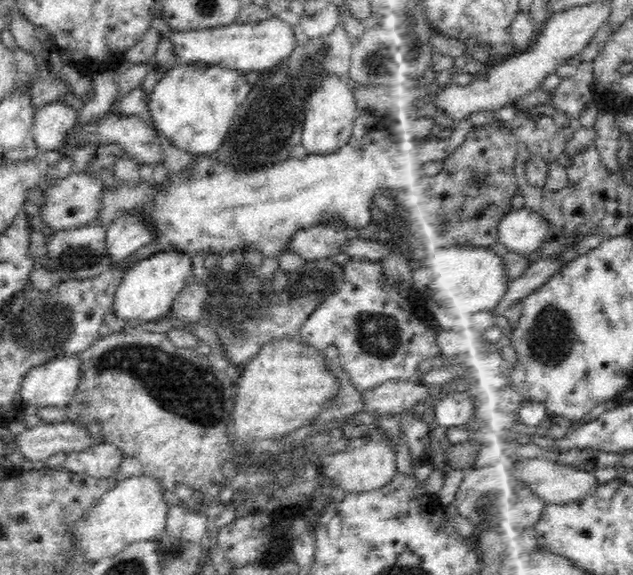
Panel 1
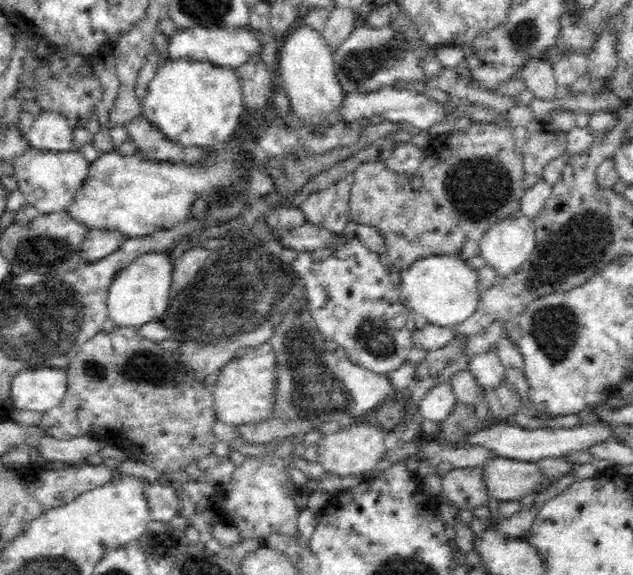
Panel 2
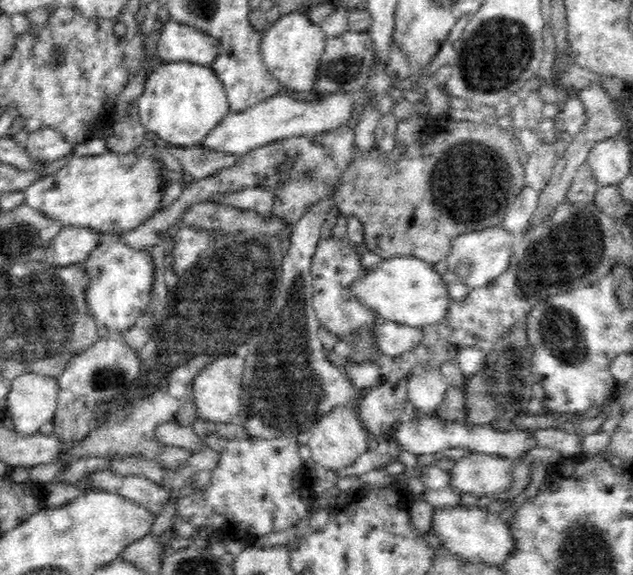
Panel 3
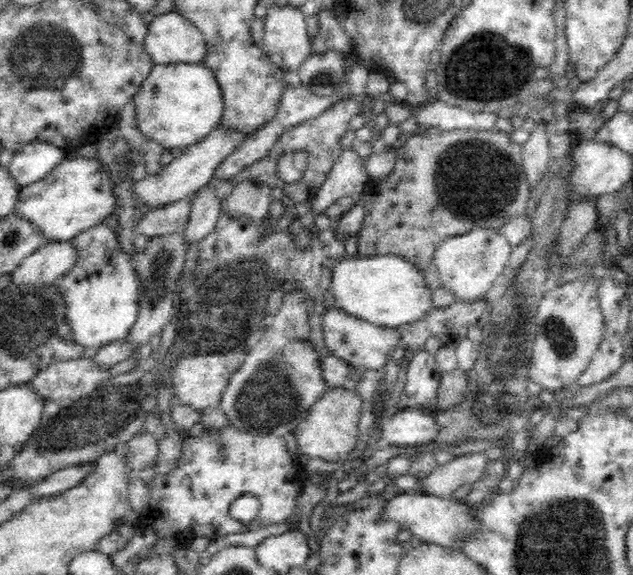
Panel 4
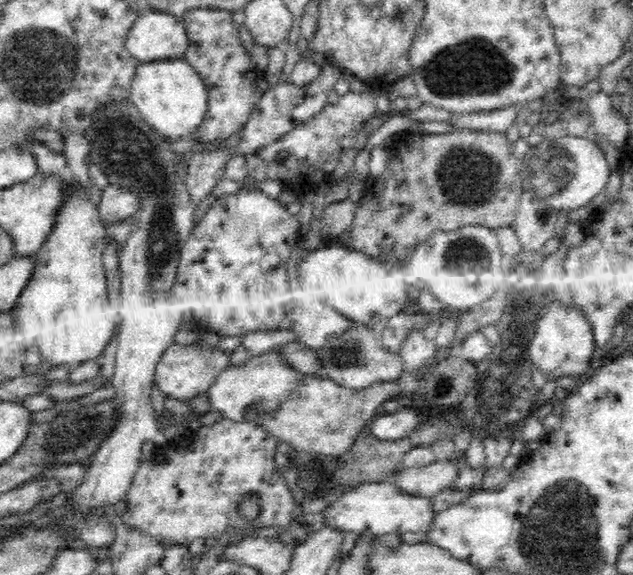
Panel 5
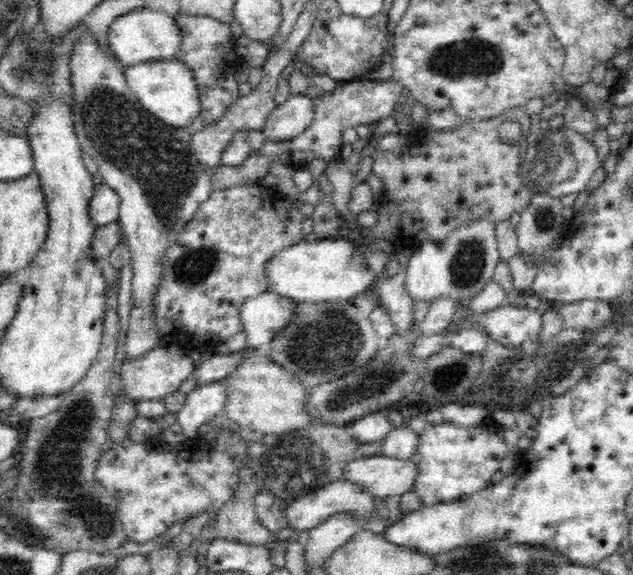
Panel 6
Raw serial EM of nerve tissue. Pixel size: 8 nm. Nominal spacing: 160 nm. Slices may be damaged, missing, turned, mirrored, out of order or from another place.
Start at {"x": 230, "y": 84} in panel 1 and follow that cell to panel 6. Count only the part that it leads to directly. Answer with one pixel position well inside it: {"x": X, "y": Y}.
{"x": 166, "y": 89}

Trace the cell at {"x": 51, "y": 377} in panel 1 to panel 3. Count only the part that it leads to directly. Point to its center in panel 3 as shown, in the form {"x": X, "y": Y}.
{"x": 32, "y": 401}

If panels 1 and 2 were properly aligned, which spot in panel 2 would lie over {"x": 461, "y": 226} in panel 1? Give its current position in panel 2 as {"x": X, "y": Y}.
{"x": 462, "y": 231}

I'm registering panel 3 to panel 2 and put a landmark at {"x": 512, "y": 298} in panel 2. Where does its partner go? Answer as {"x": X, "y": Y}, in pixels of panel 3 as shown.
{"x": 509, "y": 299}

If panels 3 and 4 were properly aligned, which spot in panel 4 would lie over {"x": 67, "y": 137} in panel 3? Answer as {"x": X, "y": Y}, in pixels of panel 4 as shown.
{"x": 65, "y": 140}

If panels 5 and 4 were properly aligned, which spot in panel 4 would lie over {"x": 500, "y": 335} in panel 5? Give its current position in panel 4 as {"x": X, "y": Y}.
{"x": 495, "y": 336}

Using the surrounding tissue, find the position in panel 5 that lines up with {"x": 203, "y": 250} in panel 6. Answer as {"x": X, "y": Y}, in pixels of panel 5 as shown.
{"x": 203, "y": 251}

